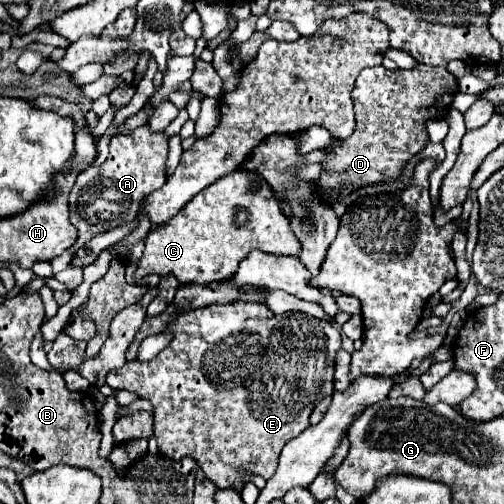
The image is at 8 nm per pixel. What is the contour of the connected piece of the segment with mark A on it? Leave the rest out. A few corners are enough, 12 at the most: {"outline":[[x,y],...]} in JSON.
{"outline":[[146,125],[112,137],[104,165],[78,175],[80,235],[130,223],[166,183],[168,139]]}

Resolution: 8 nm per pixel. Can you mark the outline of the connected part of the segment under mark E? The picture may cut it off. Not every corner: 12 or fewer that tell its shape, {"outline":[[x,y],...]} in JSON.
{"outline":[[240,303],[180,313],[108,373],[160,453],[266,481],[334,393],[340,333]]}

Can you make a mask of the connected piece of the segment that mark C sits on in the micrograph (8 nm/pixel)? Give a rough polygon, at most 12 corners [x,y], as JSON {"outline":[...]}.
{"outline":[[236,169],[148,233],[134,281],[226,281],[302,247],[268,183]]}

